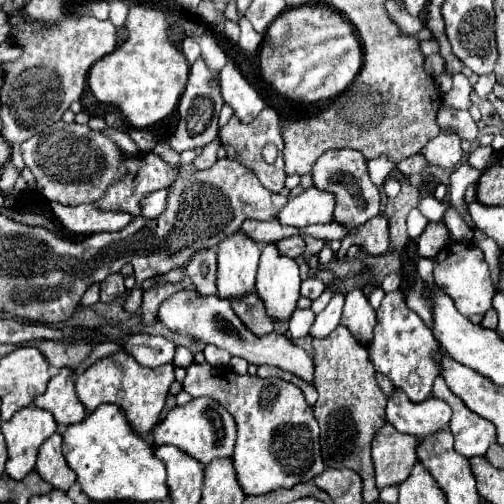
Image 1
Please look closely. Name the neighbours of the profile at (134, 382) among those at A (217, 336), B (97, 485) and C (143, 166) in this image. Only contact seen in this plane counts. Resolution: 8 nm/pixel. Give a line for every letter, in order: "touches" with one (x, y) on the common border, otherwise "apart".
A: apart
B: touches (121, 414)
C: apart

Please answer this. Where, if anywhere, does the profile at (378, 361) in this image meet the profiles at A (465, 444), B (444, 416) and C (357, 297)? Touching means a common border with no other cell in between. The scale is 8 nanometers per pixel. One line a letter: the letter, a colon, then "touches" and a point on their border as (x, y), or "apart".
A: touches (432, 384)
B: touches (411, 399)
C: touches (373, 329)

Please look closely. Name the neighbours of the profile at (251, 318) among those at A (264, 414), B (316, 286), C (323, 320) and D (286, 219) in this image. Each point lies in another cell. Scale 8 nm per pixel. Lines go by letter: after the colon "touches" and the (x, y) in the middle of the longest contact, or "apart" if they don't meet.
A: apart
B: apart
C: apart
D: apart

